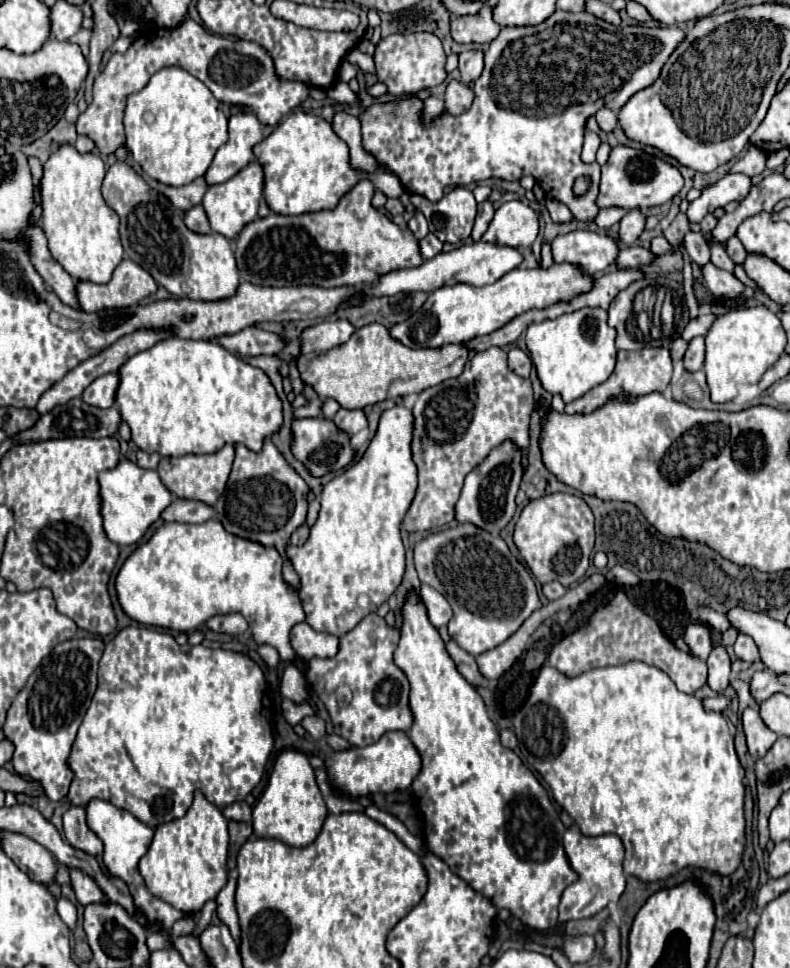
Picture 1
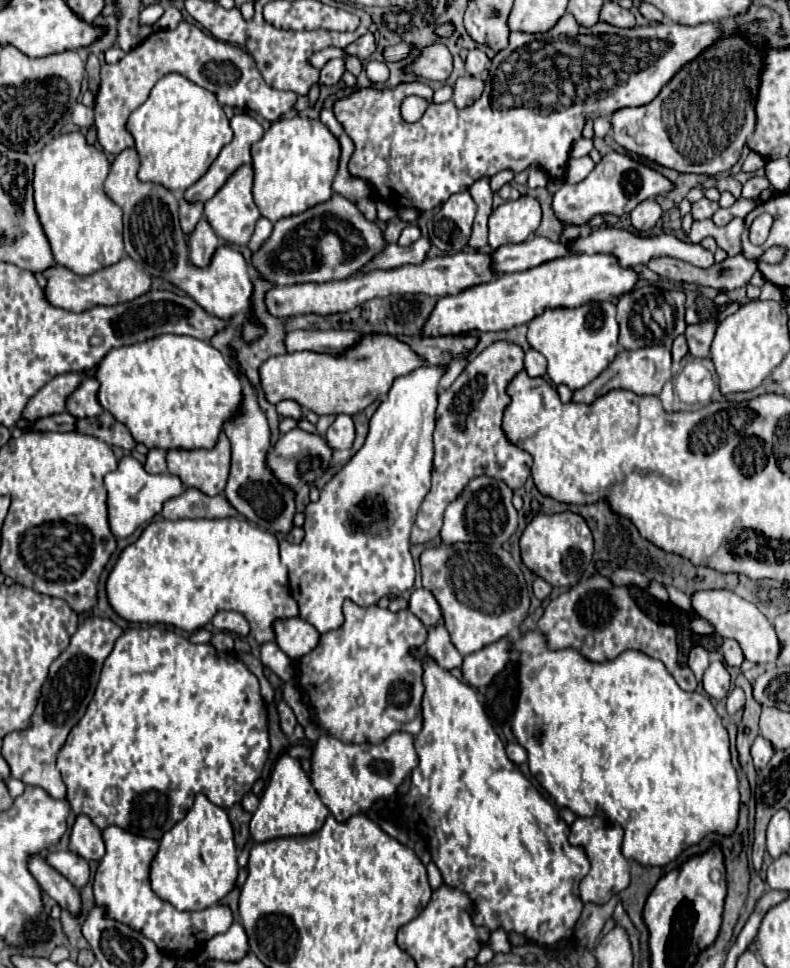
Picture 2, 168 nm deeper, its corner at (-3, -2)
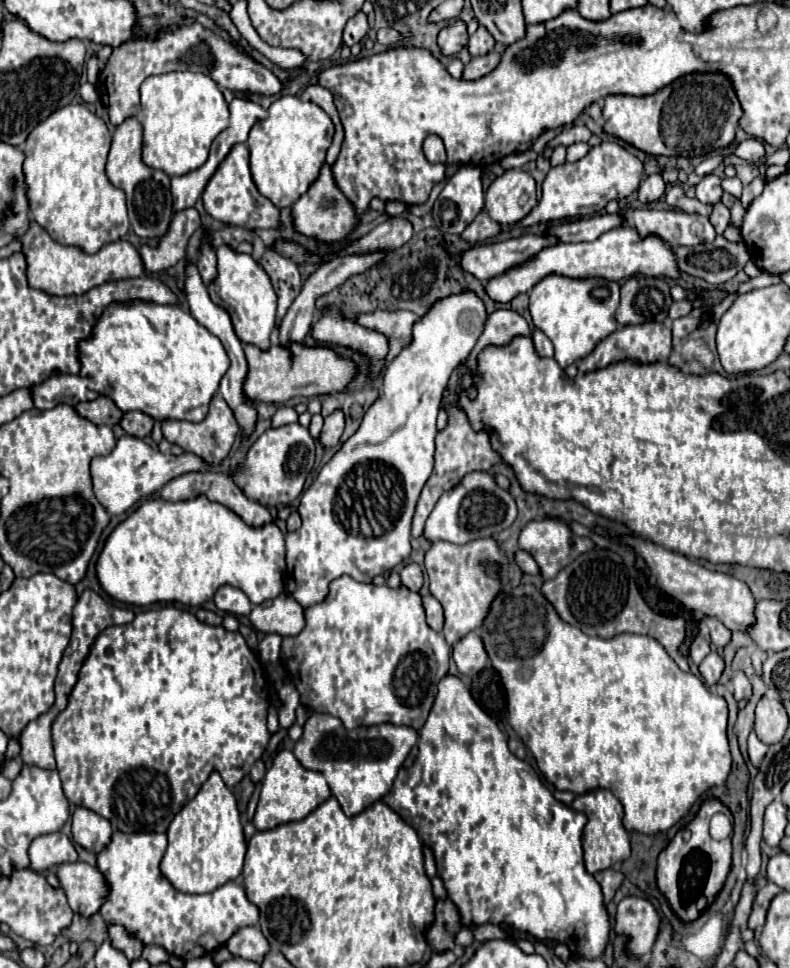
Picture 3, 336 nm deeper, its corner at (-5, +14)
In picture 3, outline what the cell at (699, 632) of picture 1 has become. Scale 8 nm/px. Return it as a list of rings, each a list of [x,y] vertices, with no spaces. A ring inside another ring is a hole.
[[[696,636],[694,642],[692,642],[692,646],[690,646],[690,658],[692,658],[692,662],[700,664],[708,654],[710,654],[710,642],[706,638],[702,638],[702,636]]]

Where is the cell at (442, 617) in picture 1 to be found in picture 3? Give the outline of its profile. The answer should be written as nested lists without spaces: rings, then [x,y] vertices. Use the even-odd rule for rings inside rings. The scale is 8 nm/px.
[[[408,564],[402,572],[400,572],[400,578],[404,582],[404,586],[412,592],[420,592],[420,588],[424,586],[424,576],[422,576],[422,570],[418,564]]]

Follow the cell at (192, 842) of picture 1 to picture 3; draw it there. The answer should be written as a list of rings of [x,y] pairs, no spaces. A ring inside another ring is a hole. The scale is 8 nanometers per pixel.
[[[212,772],[198,794],[174,816],[166,834],[168,848],[160,870],[176,890],[184,894],[206,894],[242,874],[246,844],[240,812],[234,794],[226,788],[218,772]]]

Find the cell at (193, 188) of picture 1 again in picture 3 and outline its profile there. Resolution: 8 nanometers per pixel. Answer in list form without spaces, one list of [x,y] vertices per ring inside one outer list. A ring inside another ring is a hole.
[[[186,208],[176,212],[168,234],[160,240],[158,248],[142,246],[140,256],[148,272],[162,272],[174,266],[186,254],[188,240],[200,228],[200,214],[196,208]]]

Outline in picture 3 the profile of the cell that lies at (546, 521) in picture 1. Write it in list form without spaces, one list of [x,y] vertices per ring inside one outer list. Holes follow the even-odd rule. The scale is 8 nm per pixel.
[[[544,518],[544,520],[530,520],[522,532],[520,532],[520,548],[526,550],[528,554],[532,554],[532,558],[538,562],[540,570],[542,570],[542,578],[550,580],[556,576],[556,572],[560,572],[560,568],[566,568],[568,564],[572,564],[572,560],[576,560],[576,556],[588,552],[594,546],[594,542],[586,536],[576,536],[570,528],[568,522],[560,520],[560,518]]]

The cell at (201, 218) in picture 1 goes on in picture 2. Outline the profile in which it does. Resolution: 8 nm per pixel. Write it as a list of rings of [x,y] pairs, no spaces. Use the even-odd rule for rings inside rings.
[[[204,218],[198,222],[196,230],[188,236],[188,246],[190,246],[190,262],[196,268],[206,268],[218,248],[218,238]]]

